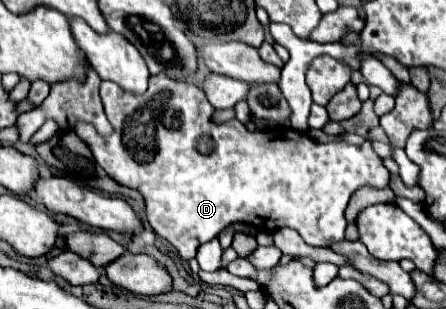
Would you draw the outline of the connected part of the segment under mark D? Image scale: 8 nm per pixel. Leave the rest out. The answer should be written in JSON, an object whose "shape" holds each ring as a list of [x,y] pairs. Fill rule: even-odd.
{"shape":[[[157,74],[157,76],[151,76],[149,78],[149,88],[143,96],[133,96],[133,94],[127,94],[123,92],[115,82],[101,82],[101,100],[103,100],[103,106],[105,106],[105,114],[113,126],[113,134],[105,140],[101,136],[97,136],[95,128],[89,126],[89,124],[77,124],[75,130],[77,130],[77,136],[81,140],[87,142],[87,146],[91,148],[95,160],[99,162],[99,166],[113,178],[117,180],[119,184],[127,186],[127,188],[135,188],[143,194],[145,198],[145,210],[147,210],[147,220],[151,224],[151,228],[161,236],[165,238],[169,244],[173,244],[177,250],[179,250],[179,256],[183,260],[189,260],[195,256],[197,248],[203,244],[203,242],[209,242],[211,238],[215,238],[227,224],[231,222],[249,222],[253,224],[255,228],[259,230],[265,230],[265,232],[271,232],[271,230],[279,230],[279,228],[293,228],[301,234],[301,238],[311,244],[311,246],[327,246],[329,240],[345,240],[345,206],[351,198],[351,194],[361,188],[361,186],[371,186],[371,188],[385,188],[389,184],[389,170],[385,168],[383,160],[377,156],[377,152],[373,150],[373,144],[371,140],[365,140],[361,146],[351,146],[351,144],[339,144],[339,142],[327,142],[327,144],[321,144],[317,140],[311,140],[307,134],[303,132],[297,132],[293,128],[285,128],[285,126],[275,126],[275,128],[269,128],[269,130],[259,130],[259,132],[249,132],[239,120],[229,120],[229,122],[223,122],[223,124],[213,124],[209,122],[209,116],[213,112],[211,104],[207,102],[205,98],[205,92],[201,88],[197,88],[195,84],[187,84],[185,80],[173,80],[165,74]]]}

